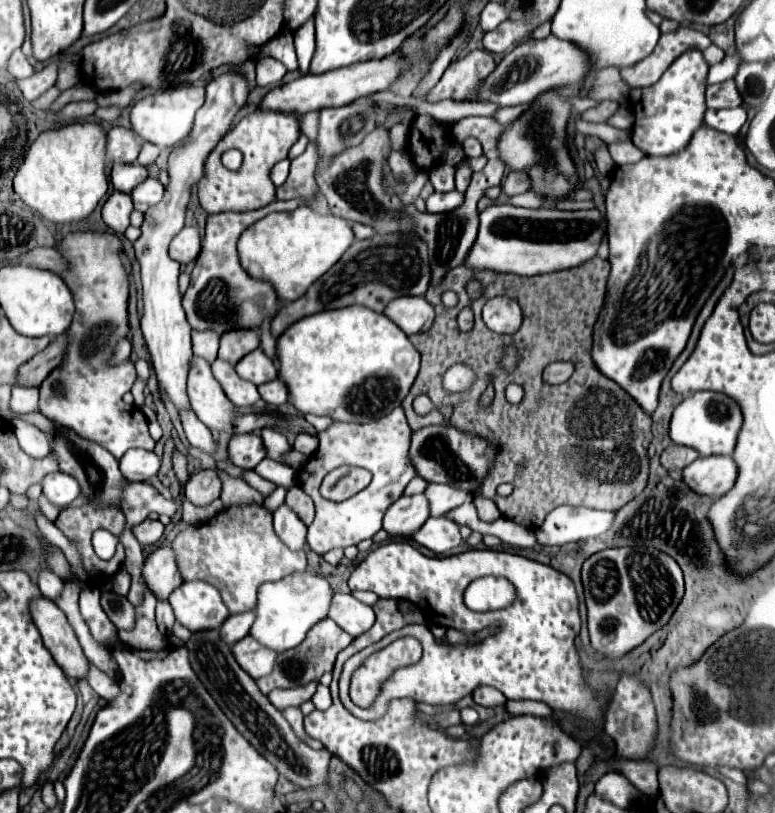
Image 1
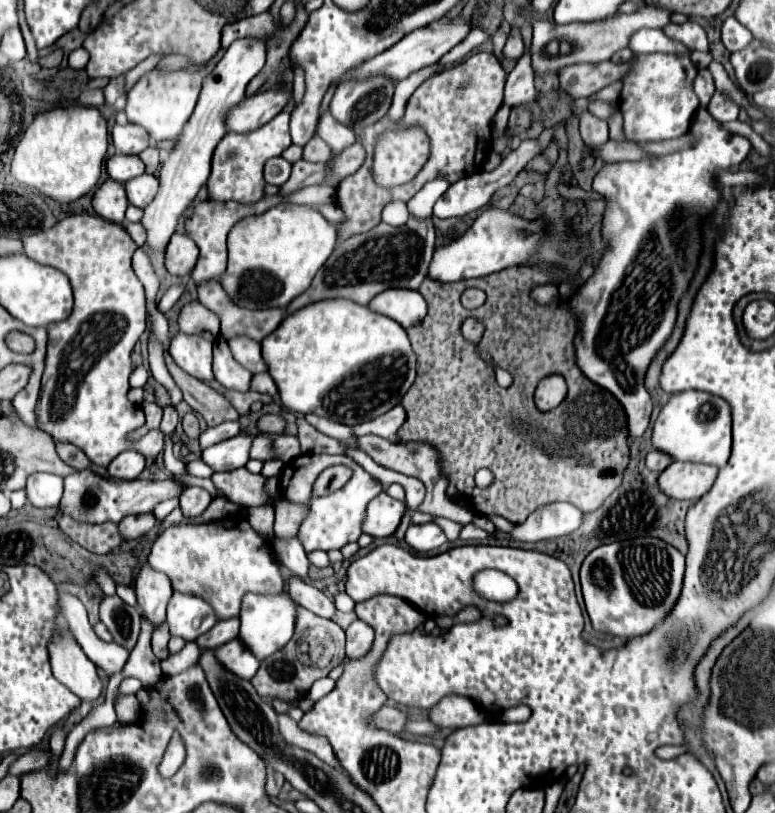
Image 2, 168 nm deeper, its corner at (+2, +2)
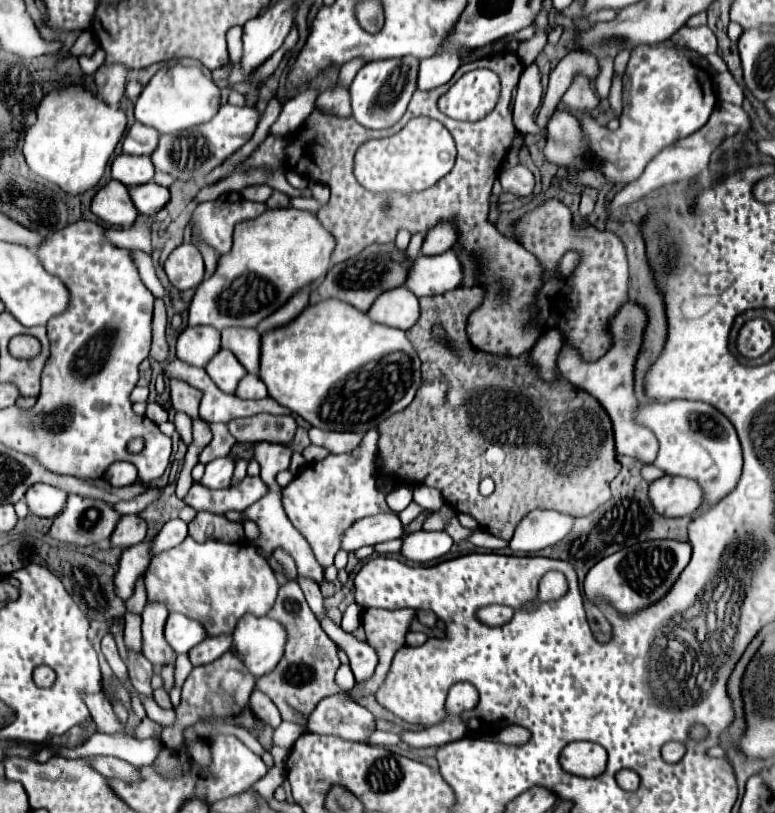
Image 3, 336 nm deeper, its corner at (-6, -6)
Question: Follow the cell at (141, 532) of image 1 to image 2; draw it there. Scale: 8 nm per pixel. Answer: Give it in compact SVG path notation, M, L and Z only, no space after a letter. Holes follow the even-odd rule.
M138 514L138 516L124 518L118 526L124 540L138 540L156 526L156 518L152 514Z

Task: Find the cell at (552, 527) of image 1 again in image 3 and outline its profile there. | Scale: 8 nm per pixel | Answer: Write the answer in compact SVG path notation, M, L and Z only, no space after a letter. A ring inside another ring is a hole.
M532 510L520 520L508 546L514 552L538 552L560 542L570 532L572 522L572 516L556 510Z

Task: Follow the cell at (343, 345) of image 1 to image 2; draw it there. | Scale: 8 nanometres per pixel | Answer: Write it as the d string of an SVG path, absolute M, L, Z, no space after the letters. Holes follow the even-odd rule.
M342 298L314 302L286 316L282 324L262 340L262 354L270 366L270 376L278 382L280 400L288 410L300 414L312 412L348 426L386 414L402 400L416 376L416 354L406 330L392 318Z

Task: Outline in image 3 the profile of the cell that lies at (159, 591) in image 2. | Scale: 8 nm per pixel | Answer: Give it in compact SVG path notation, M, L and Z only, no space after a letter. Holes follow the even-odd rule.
M146 604L142 612L142 654L154 666L166 666L176 660L174 650L164 640L166 618L168 610L162 604Z

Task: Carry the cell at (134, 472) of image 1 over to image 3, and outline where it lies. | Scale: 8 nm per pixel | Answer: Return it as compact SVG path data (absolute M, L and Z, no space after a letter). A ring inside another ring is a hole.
M114 462L106 472L104 472L104 480L112 486L128 486L136 482L136 470L130 462Z

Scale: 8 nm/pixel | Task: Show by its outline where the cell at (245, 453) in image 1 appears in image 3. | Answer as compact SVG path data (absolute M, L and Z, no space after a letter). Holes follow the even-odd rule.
M228 456L212 460L206 464L206 472L200 478L200 484L206 488L228 488L230 486L230 478L234 472L234 460L230 460Z

